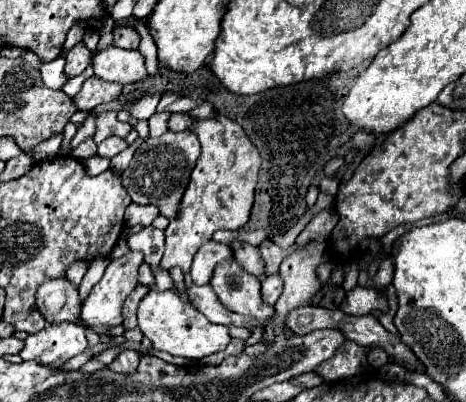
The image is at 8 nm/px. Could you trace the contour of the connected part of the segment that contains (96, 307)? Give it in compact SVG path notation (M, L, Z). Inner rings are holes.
M127 252L123 258L117 258L117 260L111 260L111 264L107 266L103 278L93 286L93 290L89 292L89 296L85 298L83 302L83 308L81 308L81 322L91 328L95 334L109 334L109 330L113 326L119 326L123 322L123 316L121 316L121 308L123 308L123 302L125 298L131 294L131 290L139 284L137 282L137 268L139 264L143 262L143 254L139 252Z

